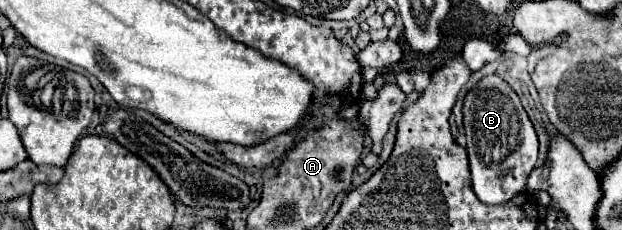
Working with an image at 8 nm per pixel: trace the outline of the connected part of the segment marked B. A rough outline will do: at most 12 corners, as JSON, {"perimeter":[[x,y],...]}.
{"perimeter":[[500,76],[462,114],[472,190],[494,206],[524,192],[538,138]]}

